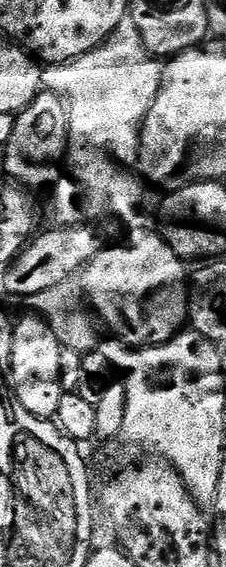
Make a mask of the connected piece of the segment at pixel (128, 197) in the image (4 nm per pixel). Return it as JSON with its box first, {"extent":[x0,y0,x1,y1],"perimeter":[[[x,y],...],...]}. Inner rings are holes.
{"extent":[43,18,163,225],"perimeter":[[[124,18],[118,26],[111,31],[111,35],[99,44],[93,50],[89,50],[85,55],[79,56],[76,60],[68,60],[65,64],[56,64],[48,67],[43,73],[43,83],[50,91],[62,94],[69,105],[69,138],[67,139],[67,159],[65,161],[65,172],[71,175],[71,180],[67,178],[60,179],[59,183],[54,185],[55,192],[55,216],[60,225],[68,224],[85,224],[88,222],[99,222],[102,216],[131,216],[139,208],[139,203],[143,200],[143,188],[145,189],[145,181],[137,171],[141,161],[139,158],[139,139],[143,133],[143,123],[149,114],[149,110],[153,106],[153,102],[157,98],[157,90],[161,86],[161,78],[163,77],[163,64],[152,53],[147,51],[147,47],[143,45],[141,34],[137,30],[137,26],[130,18]]]}

